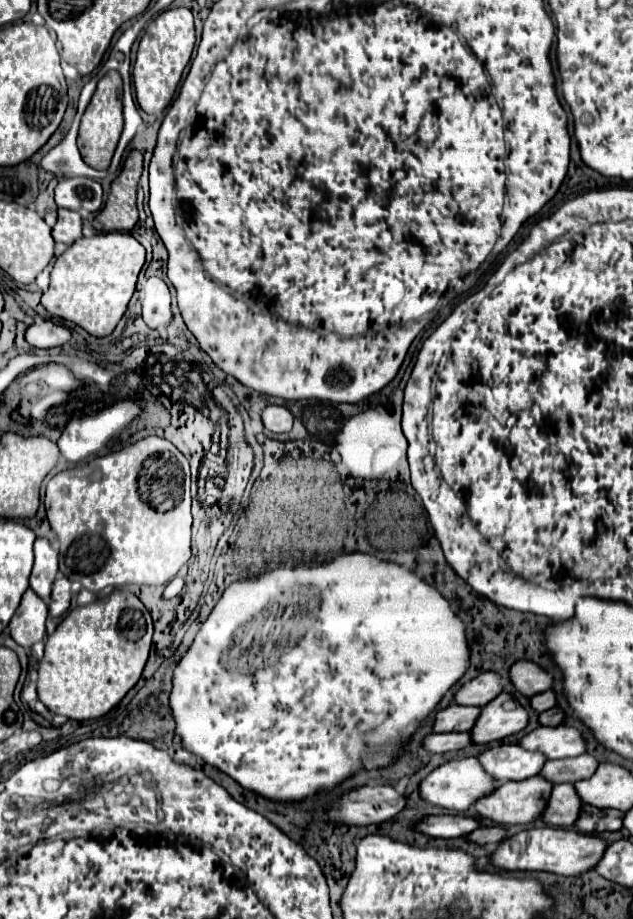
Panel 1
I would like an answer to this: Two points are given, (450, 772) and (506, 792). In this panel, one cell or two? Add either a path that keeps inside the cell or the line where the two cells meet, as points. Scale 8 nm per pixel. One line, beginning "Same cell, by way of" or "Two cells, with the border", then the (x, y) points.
Two cells, with the border (473, 811), (474, 806), (483, 797), (488, 797), (489, 795), (491, 795), (491, 793), (495, 792), (495, 789), (497, 789), (499, 783)

